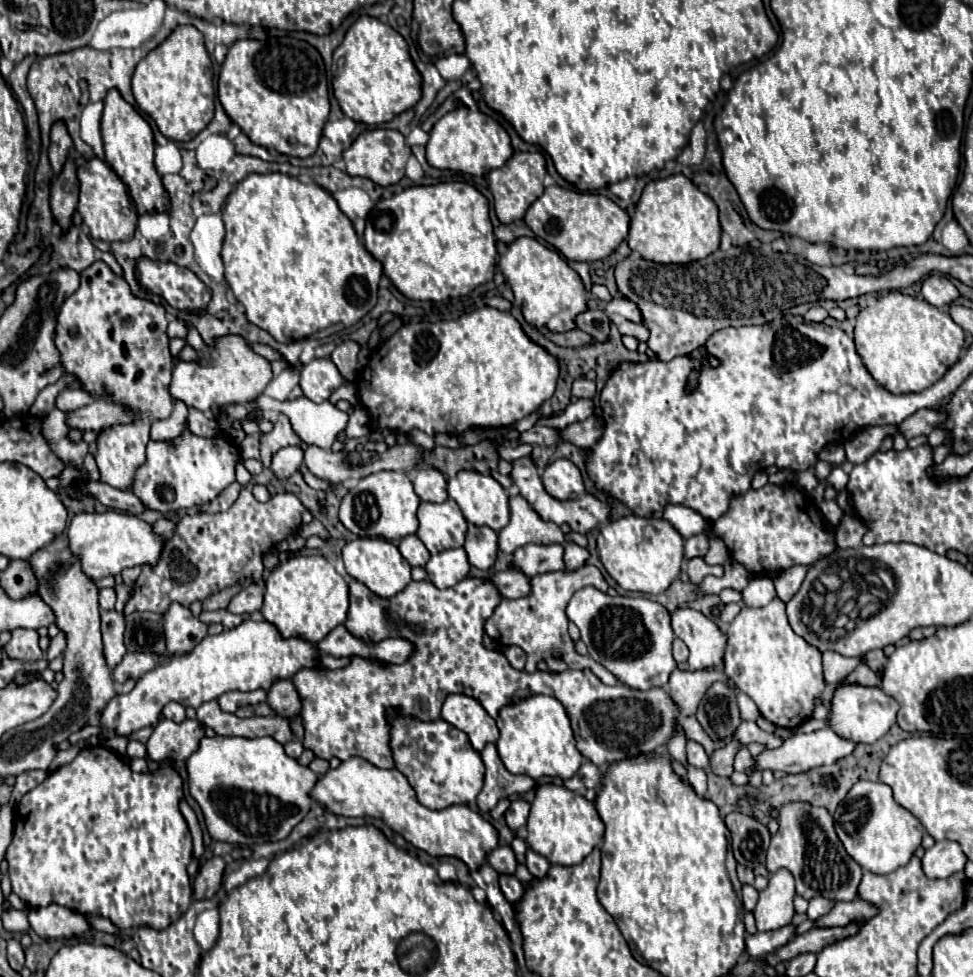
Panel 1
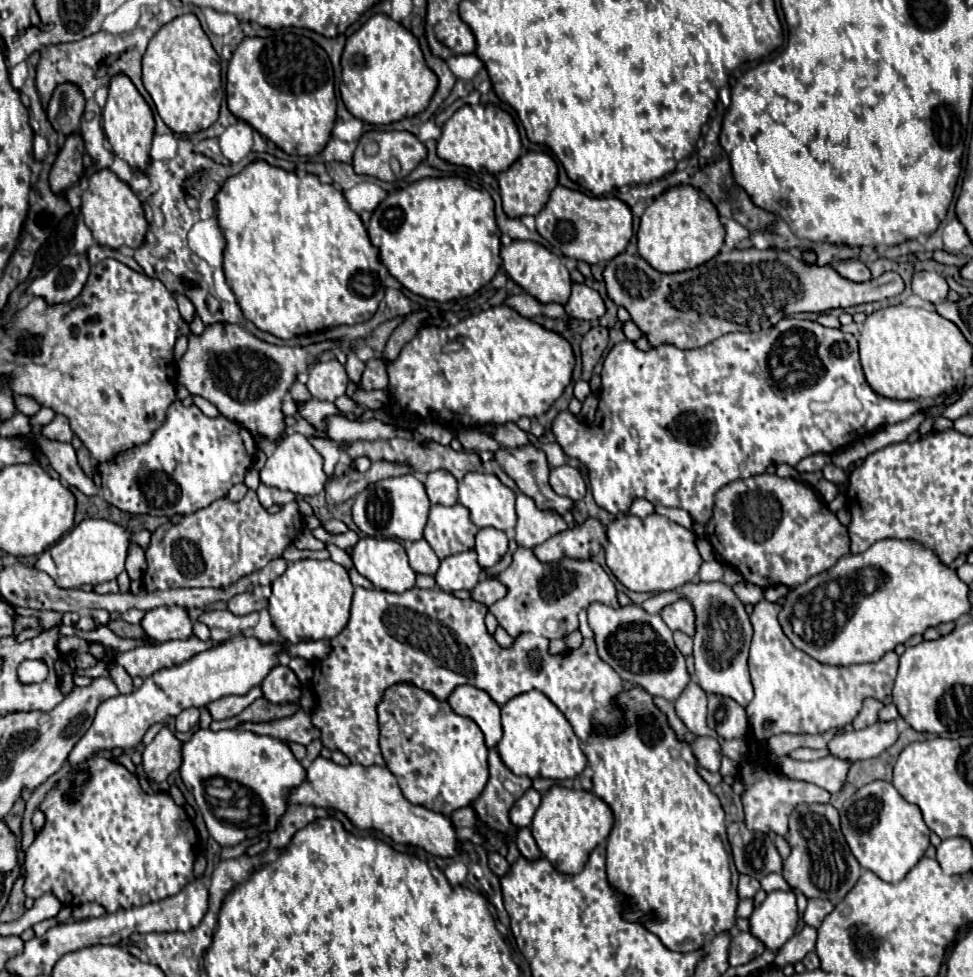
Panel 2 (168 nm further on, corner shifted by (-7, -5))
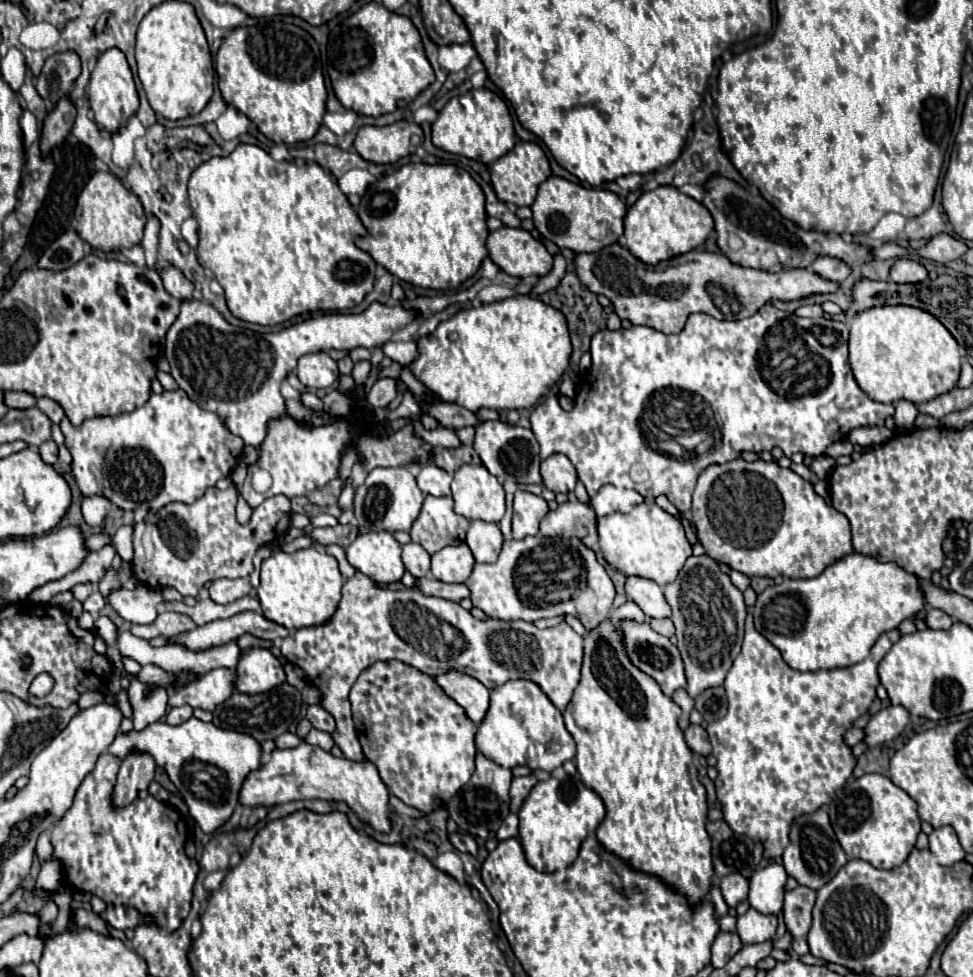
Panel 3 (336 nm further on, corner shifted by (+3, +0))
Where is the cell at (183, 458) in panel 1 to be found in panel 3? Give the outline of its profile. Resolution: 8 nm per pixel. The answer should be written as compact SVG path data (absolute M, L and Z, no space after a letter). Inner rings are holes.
M184 390L164 394L152 392L150 400L130 414L122 414L118 418L86 420L86 424L78 428L74 428L64 418L60 428L72 454L72 476L82 494L102 494L122 510L148 508L152 512L158 512L170 502L192 504L204 494L206 488L214 486L220 478L230 476L232 468L238 462L238 454L242 454L244 450L242 438L234 436L218 414L202 410L196 402L192 402Z

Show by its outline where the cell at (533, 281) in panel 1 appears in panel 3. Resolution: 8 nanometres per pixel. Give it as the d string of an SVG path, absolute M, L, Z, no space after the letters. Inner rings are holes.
M502 226L486 240L490 258L510 276L546 276L552 270L552 254L522 228Z

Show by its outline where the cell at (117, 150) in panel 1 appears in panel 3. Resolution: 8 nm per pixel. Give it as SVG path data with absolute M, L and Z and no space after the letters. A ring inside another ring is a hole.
M110 48L98 58L98 64L96 64L96 68L90 76L90 84L88 84L88 102L94 112L96 124L110 134L124 128L128 124L128 120L138 112L140 100L138 100L136 84L134 84L130 66L126 62L126 56L118 48Z

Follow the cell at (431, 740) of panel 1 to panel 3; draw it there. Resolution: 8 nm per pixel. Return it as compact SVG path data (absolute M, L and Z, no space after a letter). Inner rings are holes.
M398 660L378 662L374 668L368 668L362 672L362 676L358 676L350 692L350 702L364 756L378 768L380 778L388 790L404 804L414 806L426 814L438 808L446 808L448 800L470 780L476 756L474 736L478 728L466 716L466 712L462 712L462 708L458 708L458 704L454 704L454 700L450 700L442 688L438 688L434 678Z

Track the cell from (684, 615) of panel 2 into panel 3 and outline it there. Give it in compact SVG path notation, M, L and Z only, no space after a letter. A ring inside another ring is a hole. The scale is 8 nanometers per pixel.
M630 576L626 580L626 596L634 600L648 618L670 618L672 610L662 588L646 578Z

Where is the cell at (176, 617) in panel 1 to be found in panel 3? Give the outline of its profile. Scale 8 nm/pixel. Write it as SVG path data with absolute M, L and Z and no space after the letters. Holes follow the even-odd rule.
M136 586L134 590L116 590L110 594L110 606L132 624L152 624L158 616L158 606L164 604L162 590Z

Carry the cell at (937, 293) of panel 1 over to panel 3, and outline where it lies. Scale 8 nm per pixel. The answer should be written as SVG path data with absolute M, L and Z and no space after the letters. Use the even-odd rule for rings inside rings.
M900 258L894 262L890 278L896 284L920 284L928 278L928 272L920 262L914 262L910 258Z

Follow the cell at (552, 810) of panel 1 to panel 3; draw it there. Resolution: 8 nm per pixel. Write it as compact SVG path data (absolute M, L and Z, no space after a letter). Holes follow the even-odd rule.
M550 776L548 780L538 782L518 812L520 842L522 848L526 848L526 858L540 872L556 872L560 868L568 868L576 860L582 840L596 832L604 820L604 814L606 808L602 798L594 790L586 788L576 776Z

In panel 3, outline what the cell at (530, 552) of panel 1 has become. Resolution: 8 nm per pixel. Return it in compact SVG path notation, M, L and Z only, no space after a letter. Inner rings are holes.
M564 502L558 506L558 510L550 510L546 518L540 524L540 538L580 538L586 540L590 536L596 536L596 514L588 504L582 502Z

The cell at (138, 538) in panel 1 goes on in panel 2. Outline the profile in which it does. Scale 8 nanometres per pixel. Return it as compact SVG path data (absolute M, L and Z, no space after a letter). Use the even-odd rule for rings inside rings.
M84 519L68 531L56 545L48 547L34 563L36 571L48 573L60 589L76 589L80 585L98 585L116 579L124 571L124 559L130 547L130 533L120 525L104 519Z

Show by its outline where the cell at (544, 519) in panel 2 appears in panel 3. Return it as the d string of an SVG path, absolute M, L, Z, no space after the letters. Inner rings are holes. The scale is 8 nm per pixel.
M514 492L514 514L512 514L512 536L522 540L524 536L536 536L540 520L548 514L548 504L542 496L532 492Z

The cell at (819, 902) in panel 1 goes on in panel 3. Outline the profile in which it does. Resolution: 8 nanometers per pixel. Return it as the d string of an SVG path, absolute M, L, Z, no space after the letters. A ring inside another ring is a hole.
M794 888L784 896L784 922L794 938L804 938L812 924L812 908L816 892L810 888Z

